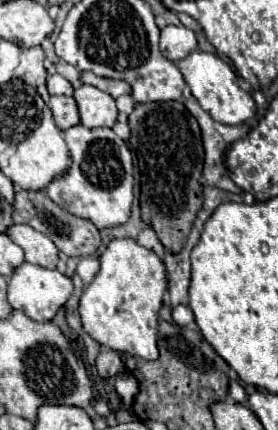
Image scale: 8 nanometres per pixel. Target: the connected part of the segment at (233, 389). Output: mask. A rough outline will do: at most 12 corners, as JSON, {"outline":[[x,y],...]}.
{"outline":[[231,382],[229,400],[237,404],[247,402],[247,394],[239,382]]}

